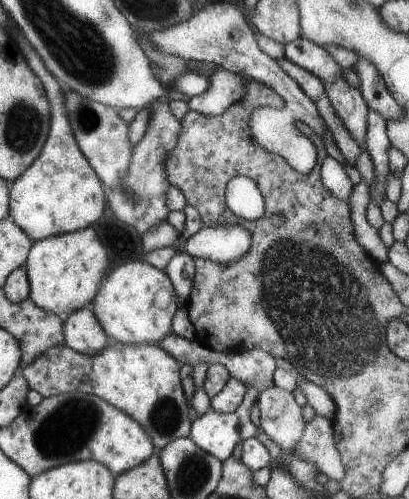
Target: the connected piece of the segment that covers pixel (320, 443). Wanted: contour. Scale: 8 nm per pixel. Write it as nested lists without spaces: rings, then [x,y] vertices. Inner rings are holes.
[[[318,415],[306,425],[302,439],[291,456],[300,456],[308,460],[323,473],[324,479],[341,482],[346,468],[335,446],[331,421]]]

